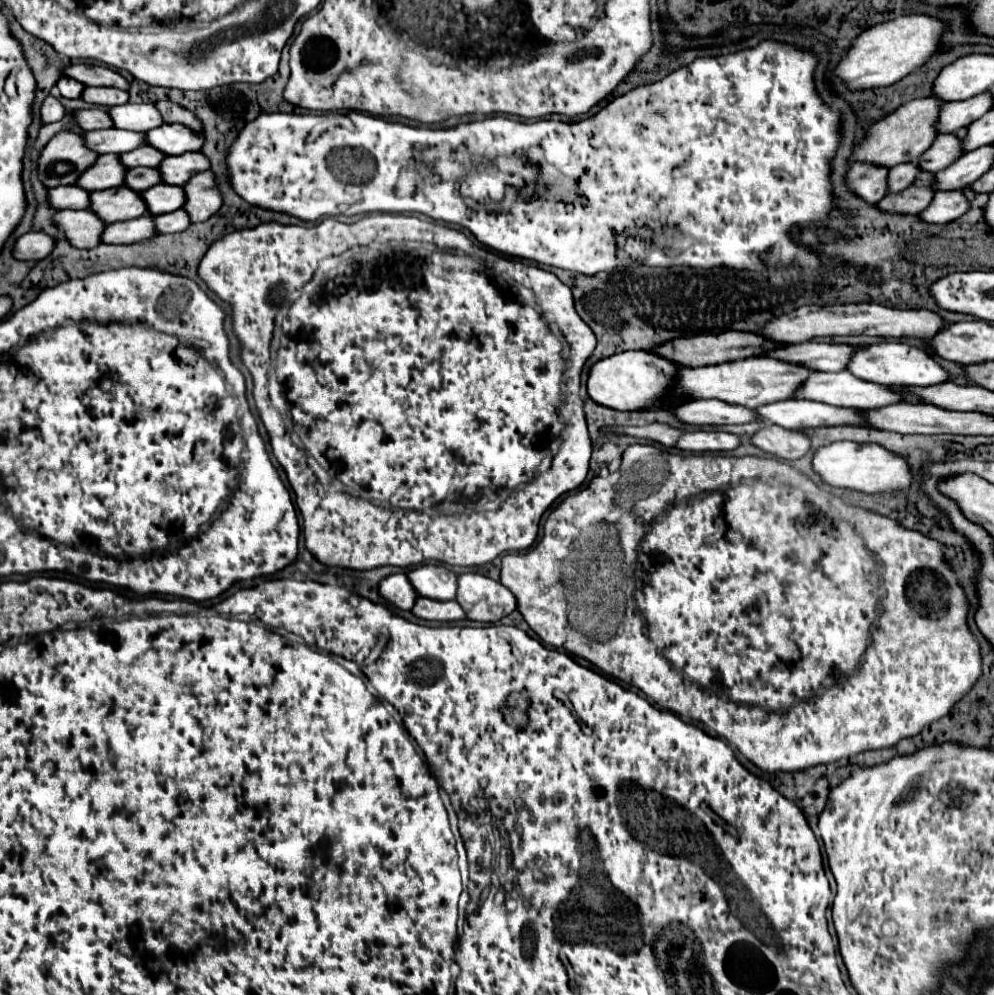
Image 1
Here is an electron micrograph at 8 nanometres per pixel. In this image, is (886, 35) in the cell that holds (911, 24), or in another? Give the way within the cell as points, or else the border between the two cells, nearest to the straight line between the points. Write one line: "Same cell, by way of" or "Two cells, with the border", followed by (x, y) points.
Same cell, by way of (898, 34)

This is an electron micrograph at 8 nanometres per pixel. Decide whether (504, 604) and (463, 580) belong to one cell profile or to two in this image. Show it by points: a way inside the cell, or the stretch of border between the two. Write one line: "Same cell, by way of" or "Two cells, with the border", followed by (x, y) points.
Same cell, by way of (491, 595)

